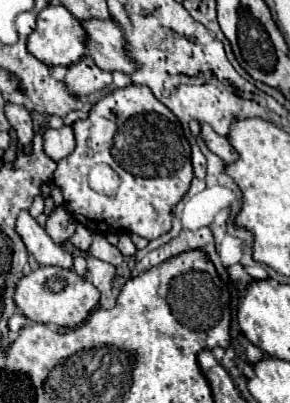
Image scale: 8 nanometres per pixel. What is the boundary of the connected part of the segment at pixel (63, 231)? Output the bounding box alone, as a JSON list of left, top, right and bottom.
[44,205,90,257]

